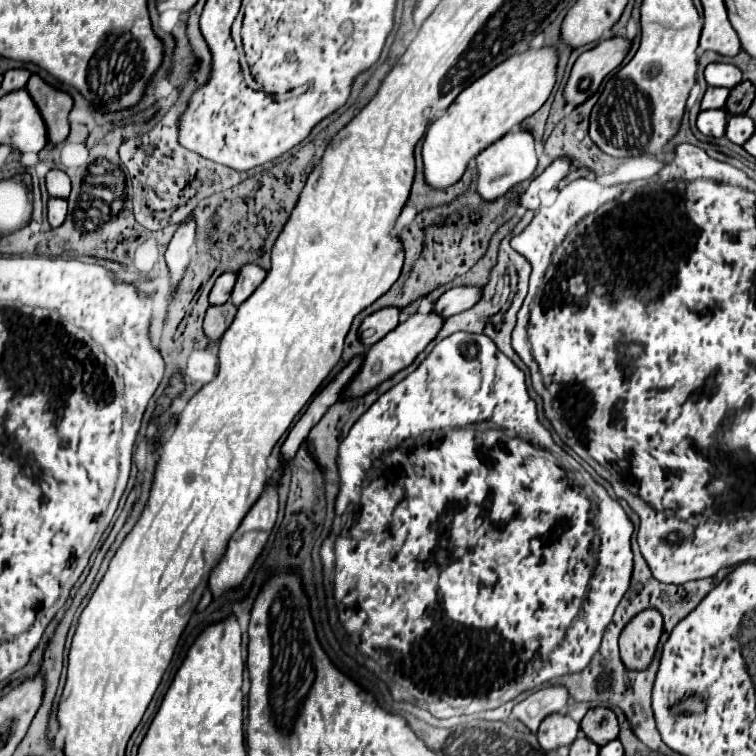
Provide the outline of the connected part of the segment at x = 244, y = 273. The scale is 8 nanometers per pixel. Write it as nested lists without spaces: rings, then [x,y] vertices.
[[[255,264],[243,266],[239,276],[237,276],[237,282],[235,282],[235,288],[233,288],[233,294],[231,294],[231,302],[235,306],[241,306],[257,290],[257,286],[261,284],[261,280],[265,276],[267,276],[267,272],[261,266],[255,266]]]

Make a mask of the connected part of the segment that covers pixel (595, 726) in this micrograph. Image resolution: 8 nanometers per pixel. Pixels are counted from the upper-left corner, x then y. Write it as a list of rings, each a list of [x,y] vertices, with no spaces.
[[[591,708],[581,720],[581,730],[597,746],[605,746],[619,736],[617,716],[609,708]]]

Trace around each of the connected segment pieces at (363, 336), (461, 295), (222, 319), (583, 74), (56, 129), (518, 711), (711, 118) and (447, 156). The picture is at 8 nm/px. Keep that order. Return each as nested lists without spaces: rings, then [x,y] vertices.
[[[383,308],[371,316],[367,316],[359,326],[359,340],[365,346],[373,346],[379,342],[385,334],[389,334],[397,326],[397,308]]]
[[[473,286],[451,288],[439,300],[435,300],[431,312],[443,316],[443,320],[445,320],[453,314],[459,314],[459,312],[471,308],[479,300],[479,294],[481,294],[481,288],[473,288]]]
[[[227,302],[227,304],[221,304],[221,306],[211,306],[207,310],[207,316],[205,316],[205,322],[203,322],[203,332],[205,336],[215,342],[223,336],[223,332],[231,326],[231,322],[235,320],[235,314],[237,314],[237,308]]]
[[[609,38],[599,42],[589,52],[583,52],[573,64],[571,76],[565,84],[565,104],[573,108],[593,96],[603,78],[623,62],[627,50],[629,42],[625,42],[623,38]]]
[[[31,76],[25,90],[33,96],[33,102],[47,126],[47,142],[61,144],[69,134],[67,114],[73,106],[71,96],[47,86],[39,76]]]
[[[549,686],[529,694],[523,702],[513,708],[517,720],[521,720],[531,732],[537,732],[541,722],[557,712],[565,712],[569,694],[563,686]]]
[[[723,108],[701,110],[697,116],[697,128],[705,136],[721,138],[725,134],[725,124],[727,124],[727,112]]]
[[[537,48],[525,50],[511,60],[505,60],[479,80],[475,80],[455,102],[447,108],[447,112],[437,118],[423,142],[423,166],[425,166],[425,184],[433,190],[445,190],[457,184],[471,162],[479,152],[483,152],[489,144],[497,142],[501,136],[509,134],[515,126],[519,126],[525,118],[533,116],[549,98],[555,84],[555,68],[557,68],[557,52],[555,48]]]

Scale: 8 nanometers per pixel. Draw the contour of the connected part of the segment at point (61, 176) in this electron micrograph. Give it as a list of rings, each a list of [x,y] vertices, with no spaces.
[[[49,170],[47,174],[47,192],[53,198],[67,198],[71,192],[69,176],[61,170]]]

